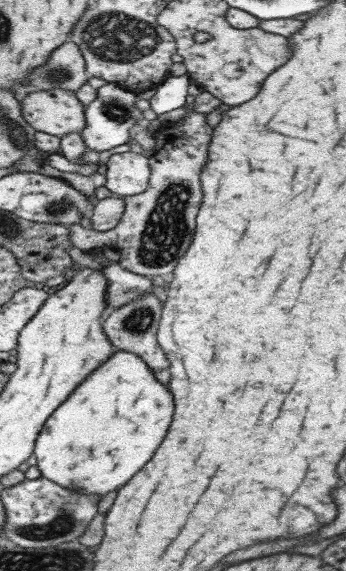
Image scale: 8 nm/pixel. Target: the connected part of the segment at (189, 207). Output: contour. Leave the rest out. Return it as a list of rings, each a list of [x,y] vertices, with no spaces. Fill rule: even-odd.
[[[190,112],[175,122],[161,125],[152,133],[154,146],[151,155],[148,156],[149,177],[144,191],[138,195],[122,197],[124,211],[120,215],[120,221],[109,230],[86,231],[78,223],[68,225],[70,230],[70,242],[83,252],[94,252],[106,257],[110,263],[118,264],[132,273],[156,277],[170,275],[178,260],[183,257],[184,251],[191,242],[195,230],[195,215],[200,207],[202,191],[200,187],[200,171],[206,159],[208,159],[208,141],[210,141],[211,129],[206,123],[206,115]]]

